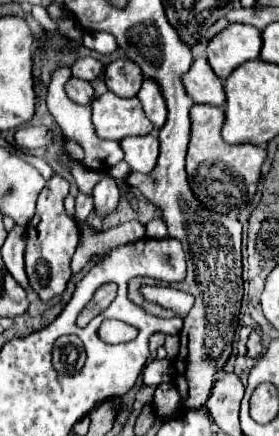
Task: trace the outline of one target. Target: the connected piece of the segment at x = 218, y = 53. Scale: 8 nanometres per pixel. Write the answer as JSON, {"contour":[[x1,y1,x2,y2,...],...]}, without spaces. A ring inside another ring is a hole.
{"contour":[[232,23,208,43,208,63,224,81,238,65,248,59,258,59,262,33,244,23]]}

